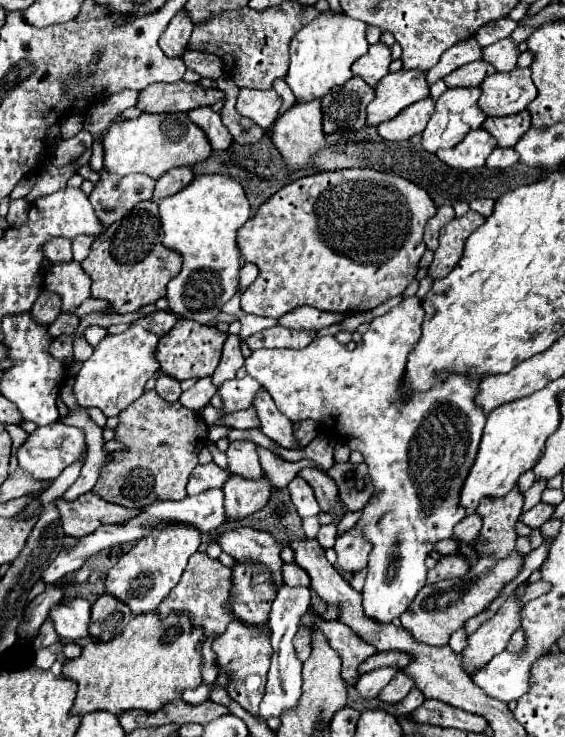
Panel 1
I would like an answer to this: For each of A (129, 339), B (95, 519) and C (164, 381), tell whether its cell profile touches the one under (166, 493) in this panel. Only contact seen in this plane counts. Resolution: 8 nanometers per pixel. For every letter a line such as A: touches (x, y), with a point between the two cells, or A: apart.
A: touches (131, 402)
B: touches (114, 503)
C: touches (163, 398)

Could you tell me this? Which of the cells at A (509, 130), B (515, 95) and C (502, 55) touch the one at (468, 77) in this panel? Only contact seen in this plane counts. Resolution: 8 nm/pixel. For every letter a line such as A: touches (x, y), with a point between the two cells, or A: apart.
A: apart
B: touches (486, 77)
C: touches (490, 63)

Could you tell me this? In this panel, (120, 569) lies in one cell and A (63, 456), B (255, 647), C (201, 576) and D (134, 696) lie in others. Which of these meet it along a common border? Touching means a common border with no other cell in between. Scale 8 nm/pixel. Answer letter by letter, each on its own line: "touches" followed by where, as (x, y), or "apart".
A: apart
B: apart
C: touches (177, 582)
D: touches (143, 613)

